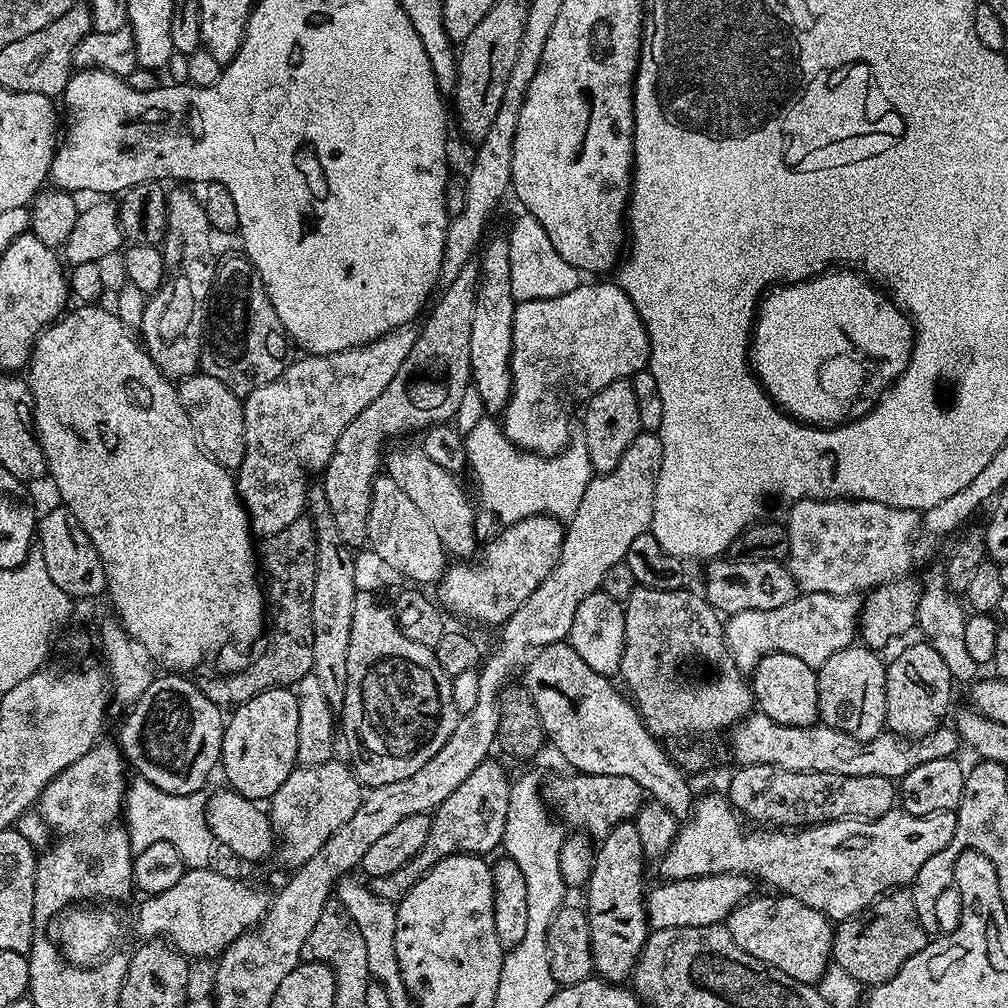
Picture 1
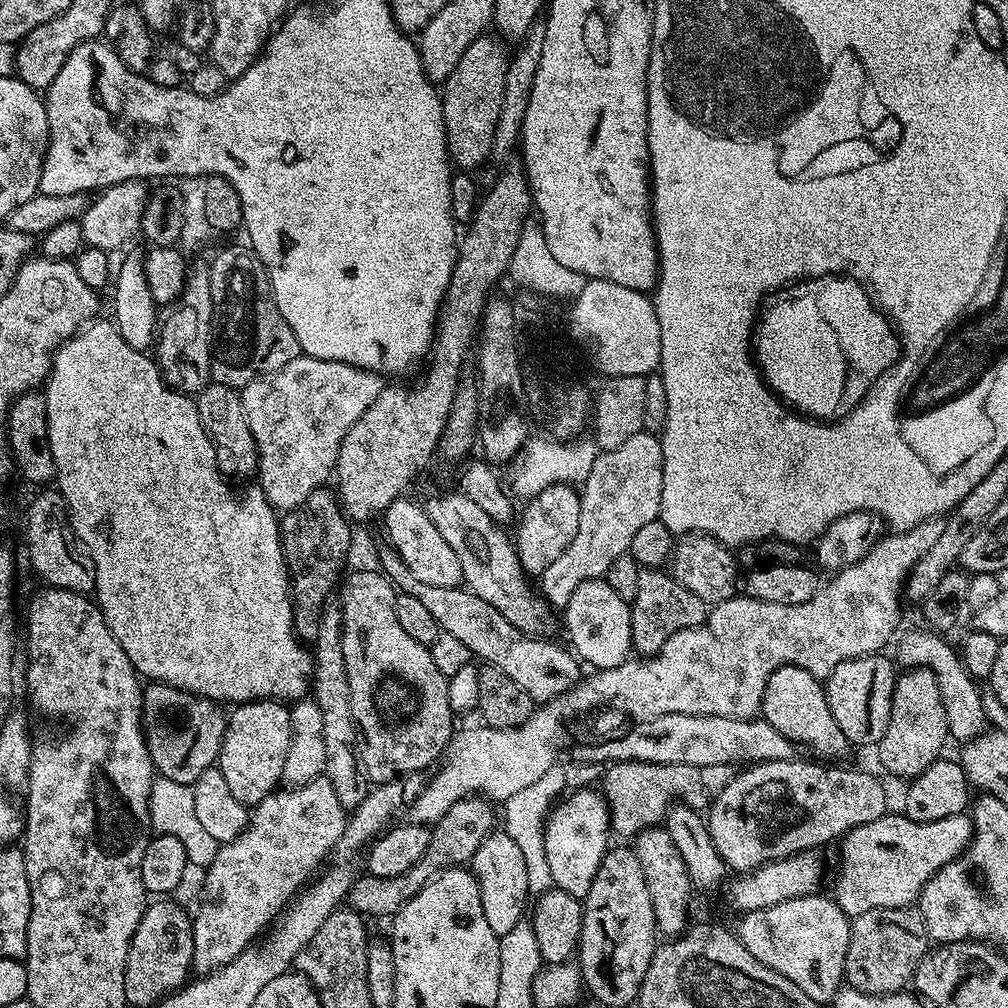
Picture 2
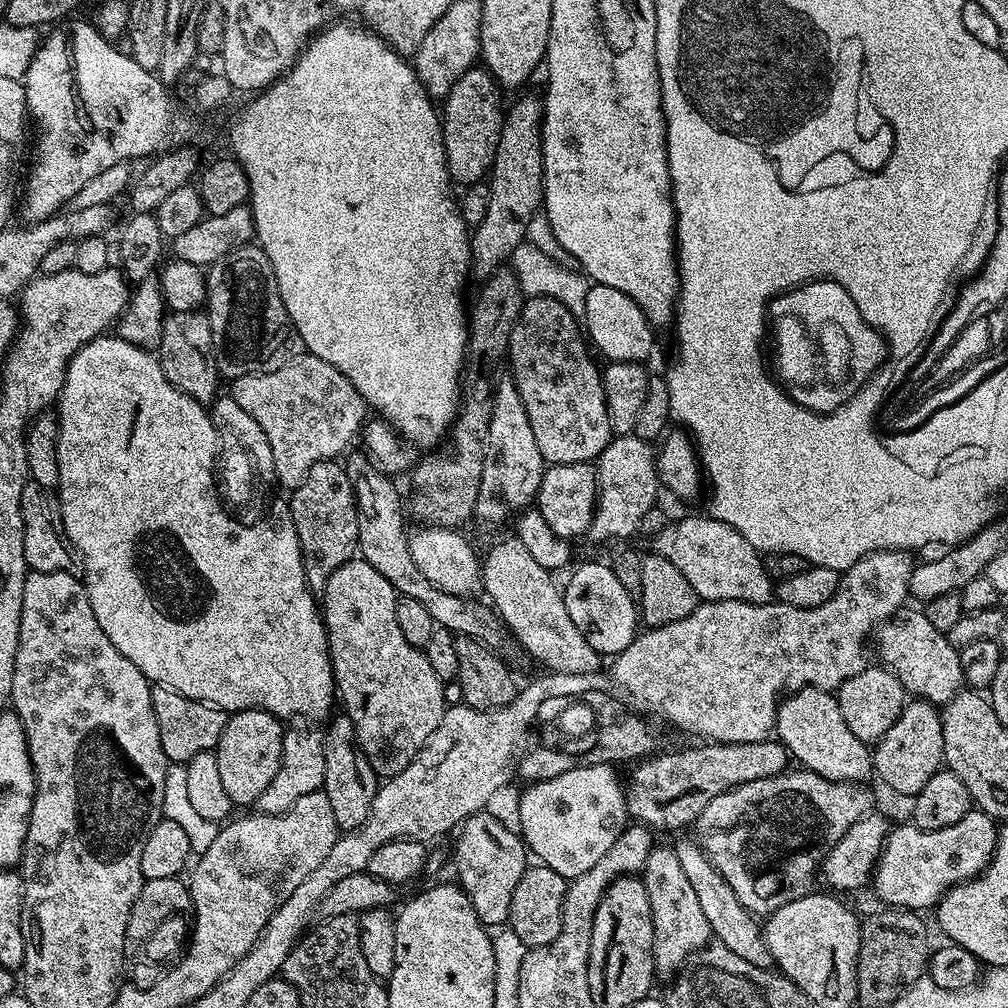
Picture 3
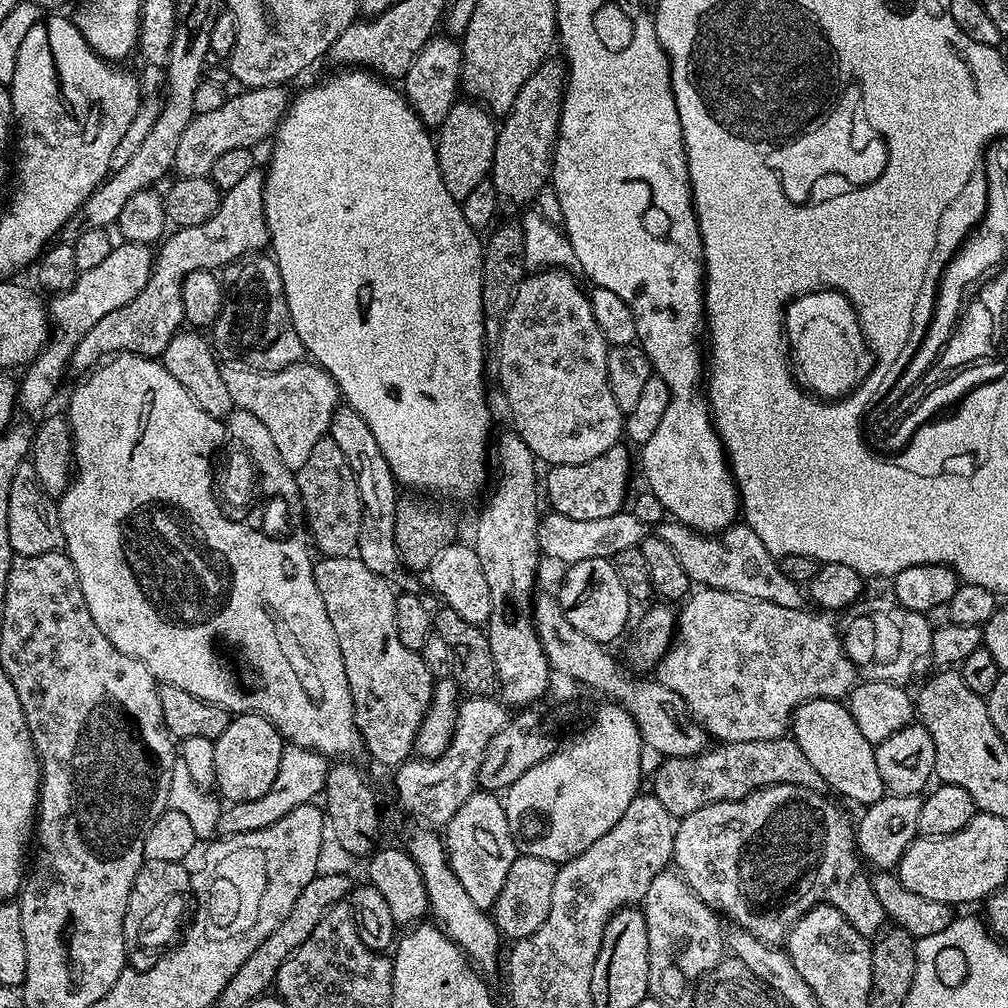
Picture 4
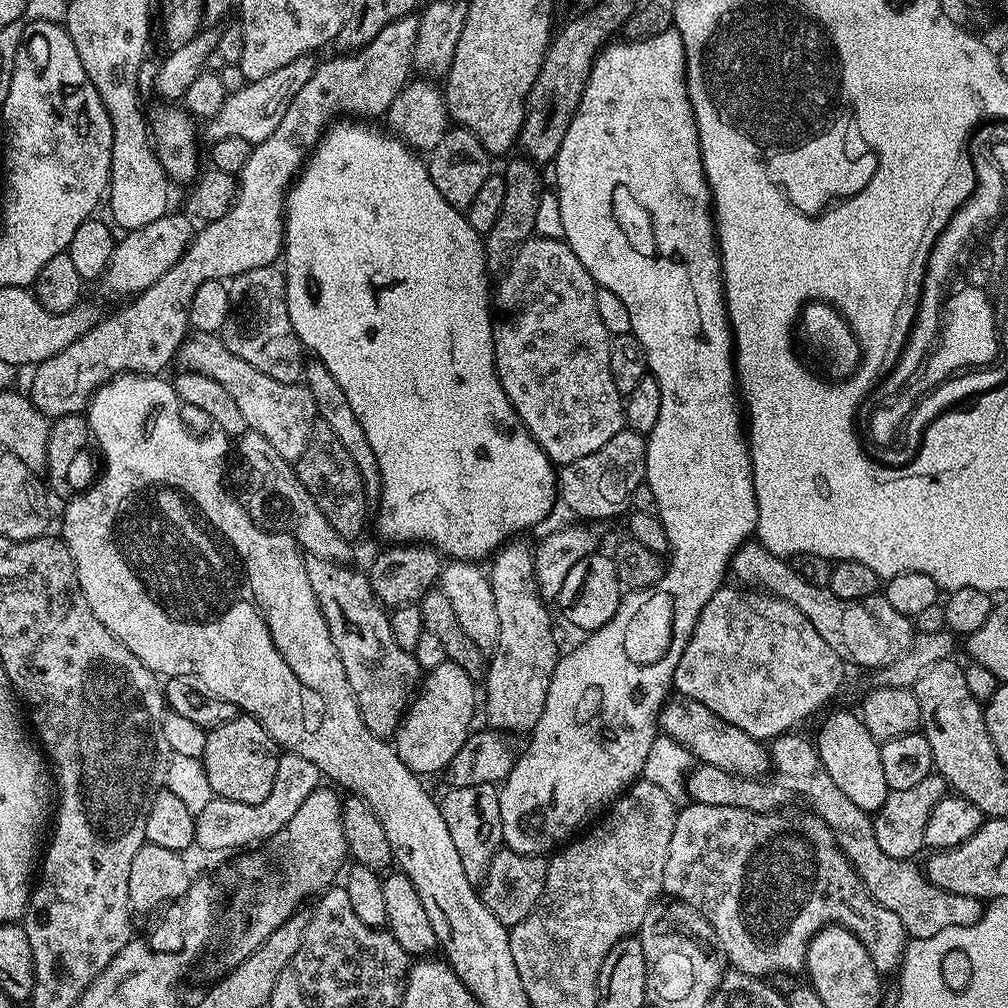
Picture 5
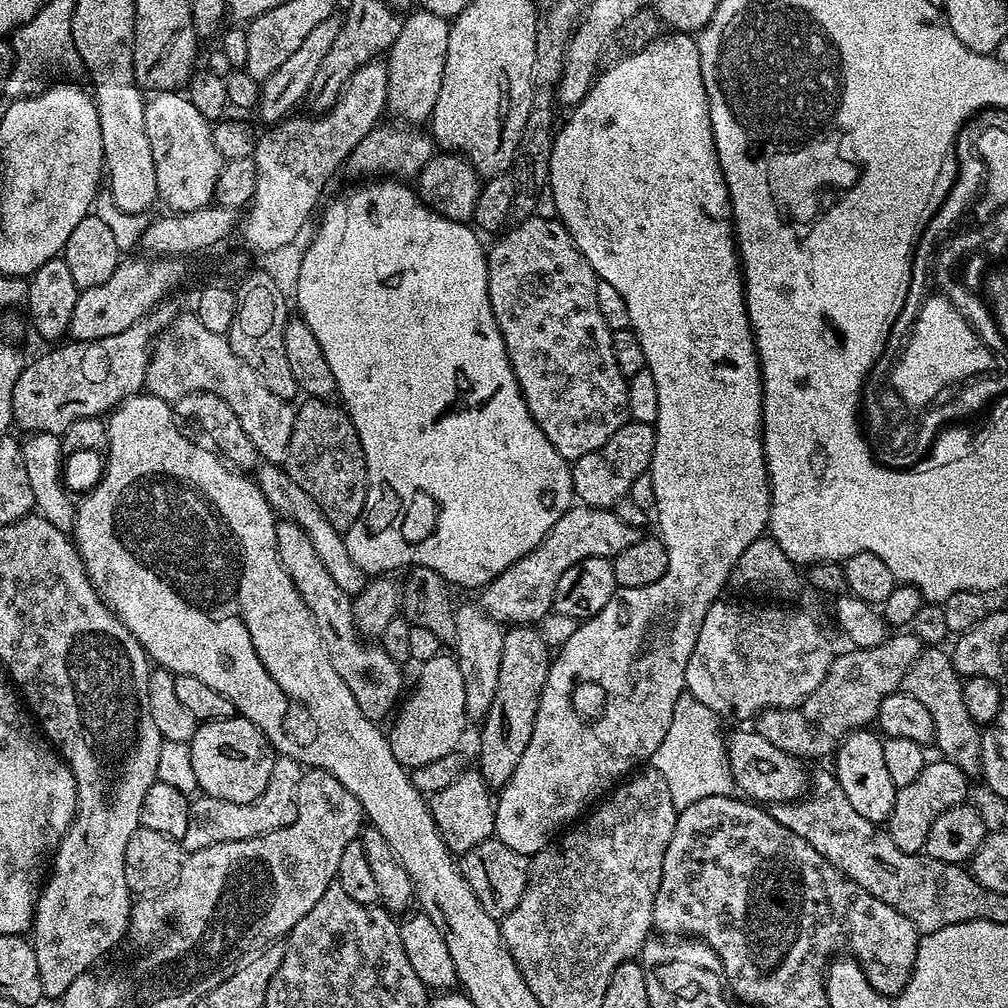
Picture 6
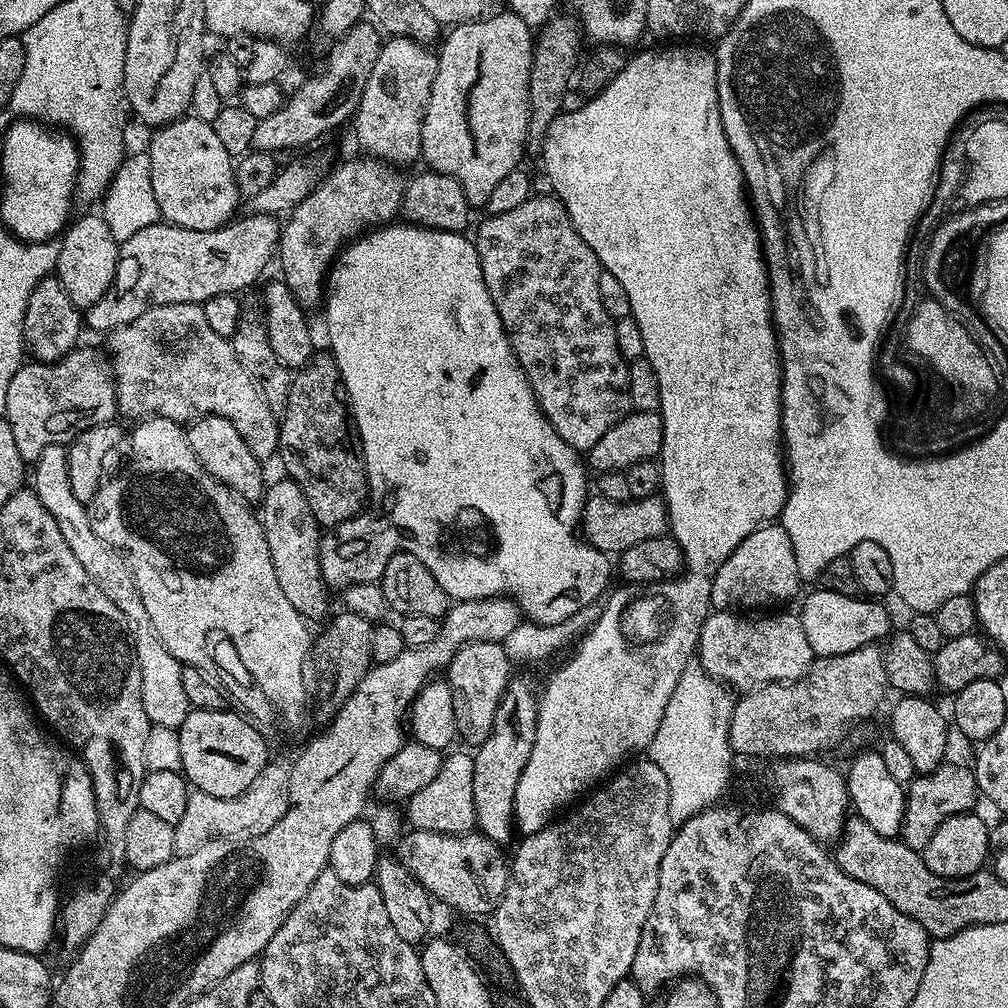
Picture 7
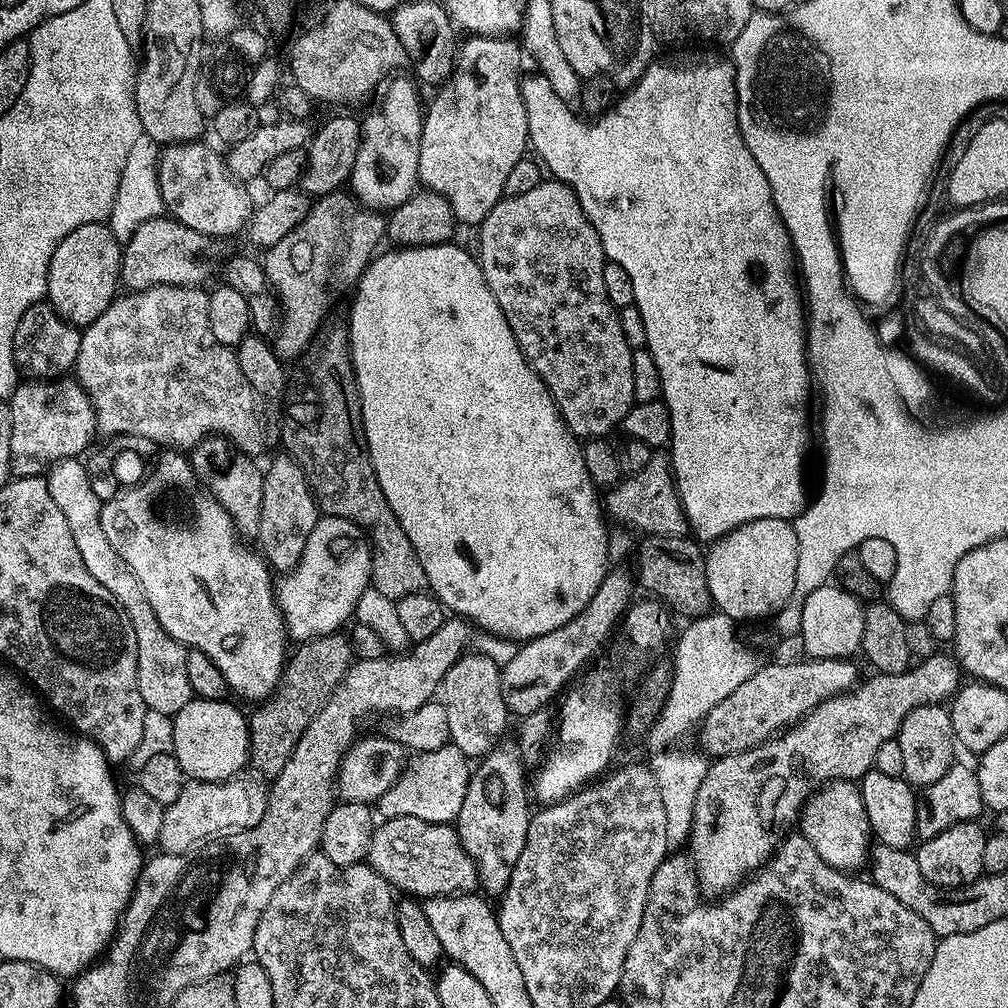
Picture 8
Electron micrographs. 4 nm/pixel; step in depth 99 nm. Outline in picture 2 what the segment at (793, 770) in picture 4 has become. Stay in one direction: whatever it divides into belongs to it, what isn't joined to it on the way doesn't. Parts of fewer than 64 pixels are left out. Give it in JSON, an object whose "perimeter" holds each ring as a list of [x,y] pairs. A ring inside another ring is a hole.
{"perimeter":[[[617,760],[603,769],[602,795],[608,803],[612,823],[611,831],[620,836],[634,838],[642,830],[657,827],[668,815],[668,809],[679,802],[704,810],[711,806],[731,782],[734,768],[722,766],[682,766],[681,764],[647,764],[637,760]]]}

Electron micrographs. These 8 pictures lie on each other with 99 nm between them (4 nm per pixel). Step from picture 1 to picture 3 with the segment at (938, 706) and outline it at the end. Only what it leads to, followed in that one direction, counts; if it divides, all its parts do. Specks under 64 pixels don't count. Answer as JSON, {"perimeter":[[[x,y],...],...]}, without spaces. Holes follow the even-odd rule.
{"perimeter":[[[919,698],[909,699],[894,726],[890,726],[890,730],[886,730],[886,734],[874,746],[872,767],[875,775],[880,775],[881,782],[890,791],[915,798],[922,786],[926,786],[926,782],[930,782],[930,778],[941,771],[943,764],[942,722],[937,705]]]}

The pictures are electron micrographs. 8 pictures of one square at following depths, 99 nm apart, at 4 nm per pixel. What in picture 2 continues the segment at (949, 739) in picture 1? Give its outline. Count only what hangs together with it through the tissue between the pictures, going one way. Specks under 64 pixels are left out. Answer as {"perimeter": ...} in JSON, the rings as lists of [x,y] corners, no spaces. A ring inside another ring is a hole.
{"perimeter":[[[664,714],[664,720],[652,720],[652,724],[640,724],[632,736],[608,744],[608,748],[596,748],[596,752],[580,752],[580,762],[607,765],[617,760],[637,760],[647,764],[681,764],[682,766],[751,766],[767,760],[791,760],[794,745],[770,722],[762,718],[739,720],[721,716],[695,716],[694,714]]]}

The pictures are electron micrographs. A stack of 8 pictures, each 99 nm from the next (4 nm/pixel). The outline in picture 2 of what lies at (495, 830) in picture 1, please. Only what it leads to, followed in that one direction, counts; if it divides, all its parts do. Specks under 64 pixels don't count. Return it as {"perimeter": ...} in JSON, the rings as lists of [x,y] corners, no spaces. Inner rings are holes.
{"perimeter":[[[479,794],[454,802],[454,806],[450,806],[450,810],[442,814],[439,822],[431,825],[430,846],[426,854],[422,854],[422,858],[418,858],[418,862],[410,866],[410,870],[393,876],[363,874],[364,876],[357,875],[353,879],[352,890],[346,897],[351,911],[358,912],[365,918],[371,918],[371,916],[391,918],[402,910],[402,906],[406,906],[406,902],[410,902],[410,898],[414,898],[414,894],[418,894],[431,880],[438,878],[438,874],[451,868],[471,865],[474,854],[478,852],[478,846],[482,846],[484,839],[497,827],[498,812],[491,807],[495,808]]]}

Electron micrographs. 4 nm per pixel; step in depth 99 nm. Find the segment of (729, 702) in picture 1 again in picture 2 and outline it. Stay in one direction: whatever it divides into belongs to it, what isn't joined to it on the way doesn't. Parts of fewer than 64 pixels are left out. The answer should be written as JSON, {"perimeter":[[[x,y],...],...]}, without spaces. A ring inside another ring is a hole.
{"perimeter":[[[656,566],[641,567],[638,574],[638,594],[630,602],[632,609],[632,652],[647,658],[662,650],[664,643],[680,630],[696,628],[708,617],[709,605],[690,594],[675,576]]]}

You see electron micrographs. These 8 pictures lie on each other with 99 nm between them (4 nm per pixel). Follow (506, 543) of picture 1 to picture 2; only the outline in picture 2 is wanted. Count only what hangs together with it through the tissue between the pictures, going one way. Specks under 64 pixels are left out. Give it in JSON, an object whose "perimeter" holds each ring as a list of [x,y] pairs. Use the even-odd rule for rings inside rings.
{"perimeter":[[[555,484],[531,497],[527,504],[524,517],[519,517],[520,529],[514,532],[514,543],[524,571],[539,574],[566,550],[566,546],[570,546],[570,542],[574,542],[574,534],[578,534],[580,493],[571,484]]]}

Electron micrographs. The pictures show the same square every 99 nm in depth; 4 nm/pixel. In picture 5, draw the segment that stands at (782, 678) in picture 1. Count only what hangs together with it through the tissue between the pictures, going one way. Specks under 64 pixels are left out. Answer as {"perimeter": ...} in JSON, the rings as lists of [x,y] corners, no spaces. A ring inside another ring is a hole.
{"perimeter":[[[855,711],[830,713],[814,735],[814,743],[822,758],[822,766],[826,766],[826,774],[834,778],[838,790],[842,790],[842,794],[846,794],[846,798],[863,812],[875,814],[882,802],[886,802],[890,789],[882,771],[880,744],[870,730],[866,730],[859,715]]]}

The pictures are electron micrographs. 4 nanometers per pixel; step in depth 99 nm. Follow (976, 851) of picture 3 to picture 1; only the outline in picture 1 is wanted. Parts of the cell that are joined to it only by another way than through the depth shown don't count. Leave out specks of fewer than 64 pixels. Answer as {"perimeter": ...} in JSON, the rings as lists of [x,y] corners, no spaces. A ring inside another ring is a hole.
{"perimeter":[[[727,795],[720,796],[704,796],[695,801],[692,805],[690,815],[679,825],[674,842],[668,848],[666,855],[659,857],[661,877],[664,880],[685,880],[686,878],[698,878],[699,876],[709,876],[709,874],[722,874],[723,872],[739,872],[747,874],[757,881],[765,880],[772,889],[777,893],[793,896],[798,902],[802,902],[806,906],[810,906],[814,910],[818,910],[829,920],[839,922],[857,916],[864,908],[869,908],[873,900],[893,891],[903,889],[905,886],[911,885],[912,880],[918,874],[918,870],[922,870],[922,866],[926,866],[926,862],[930,862],[930,858],[934,858],[934,854],[938,854],[938,850],[942,850],[950,842],[950,838],[954,838],[954,830],[956,829],[956,813],[935,812],[934,814],[926,814],[925,816],[915,816],[903,810],[893,810],[882,814],[876,820],[857,820],[849,818],[847,820],[831,820],[825,824],[809,824],[803,828],[795,830],[768,830],[772,832],[748,832],[748,828],[744,824],[735,808],[732,807],[731,800]]]}

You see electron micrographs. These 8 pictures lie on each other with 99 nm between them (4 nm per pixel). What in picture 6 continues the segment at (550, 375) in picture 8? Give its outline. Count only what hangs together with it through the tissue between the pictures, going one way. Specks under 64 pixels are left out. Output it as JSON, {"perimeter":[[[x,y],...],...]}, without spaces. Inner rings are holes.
{"perimeter":[[[533,214],[516,222],[520,224],[514,225],[515,223],[513,223],[507,231],[493,239],[497,240],[493,242],[492,248],[490,244],[486,252],[488,257],[488,293],[490,294],[490,306],[494,310],[494,318],[498,322],[498,330],[504,339],[508,361],[513,374],[516,375],[518,386],[522,390],[526,406],[530,410],[534,422],[538,422],[542,434],[546,434],[546,438],[550,438],[550,446],[554,446],[554,450],[558,450],[558,454],[562,454],[564,460],[571,462],[582,458],[582,454],[590,454],[590,450],[598,450],[598,446],[602,446],[621,426],[629,423],[628,382],[622,374],[622,370],[618,370],[618,362],[614,362],[613,331],[606,326],[606,318],[602,318],[602,310],[598,310],[598,277],[596,272],[590,266],[590,262],[586,262],[586,258],[578,250],[574,238],[568,233],[566,226],[551,215],[549,215],[550,217],[540,215]]]}

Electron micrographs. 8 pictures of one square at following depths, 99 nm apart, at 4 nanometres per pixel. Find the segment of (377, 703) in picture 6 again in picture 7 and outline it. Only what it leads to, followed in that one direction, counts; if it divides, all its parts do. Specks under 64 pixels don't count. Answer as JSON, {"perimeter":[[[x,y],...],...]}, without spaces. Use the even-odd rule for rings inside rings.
{"perimeter":[[[281,478],[267,485],[264,490],[264,499],[262,501],[262,507],[264,507],[264,516],[262,512],[262,523],[264,525],[264,533],[266,534],[266,546],[270,546],[270,558],[274,562],[274,570],[278,574],[278,586],[282,586],[282,594],[286,594],[286,599],[289,600],[290,606],[294,606],[294,610],[298,610],[298,614],[304,617],[309,622],[315,622],[320,620],[324,615],[327,617],[328,612],[328,595],[330,595],[330,589],[324,582],[324,575],[320,569],[320,537],[322,535],[322,526],[314,518],[314,510],[310,510],[310,502],[306,502],[306,494],[302,494],[300,487],[290,479]]]}

